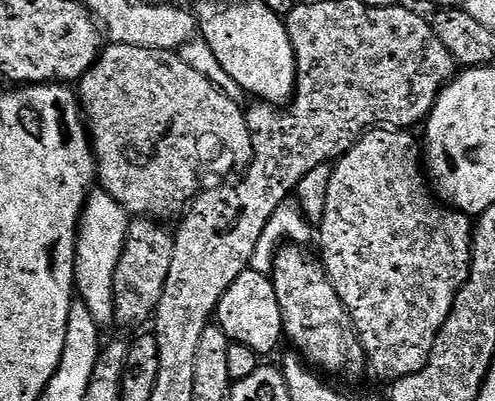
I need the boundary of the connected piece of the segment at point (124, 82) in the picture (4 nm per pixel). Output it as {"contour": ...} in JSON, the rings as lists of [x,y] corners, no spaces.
{"contour":[[[118,44],[108,45],[93,64],[93,68],[89,68],[89,72],[85,72],[85,76],[79,79],[77,97],[91,135],[91,148],[95,151],[98,185],[105,192],[109,192],[109,196],[113,196],[113,200],[117,200],[117,204],[124,206],[128,215],[131,216],[150,216],[156,220],[166,219],[165,216],[170,210],[175,210],[178,206],[186,207],[199,193],[201,189],[199,173],[202,172],[203,166],[215,166],[217,173],[227,174],[234,166],[245,168],[255,156],[244,107],[229,96],[225,96],[225,92],[221,92],[205,76],[201,76],[201,72],[193,72],[193,68],[189,68],[189,64],[185,64],[185,60],[178,53],[169,50],[150,50],[149,48],[133,48]]]}

